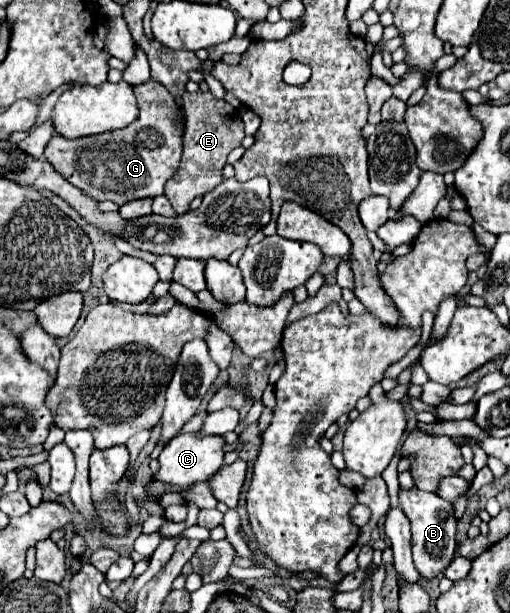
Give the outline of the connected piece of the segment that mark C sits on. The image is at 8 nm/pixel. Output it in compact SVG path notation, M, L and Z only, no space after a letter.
M189 432L189 434L179 434L175 436L159 454L159 472L153 476L153 480L163 480L169 484L177 484L183 490L189 488L191 484L199 480L209 480L223 464L223 454L225 454L225 440L223 436L201 436L199 432Z

